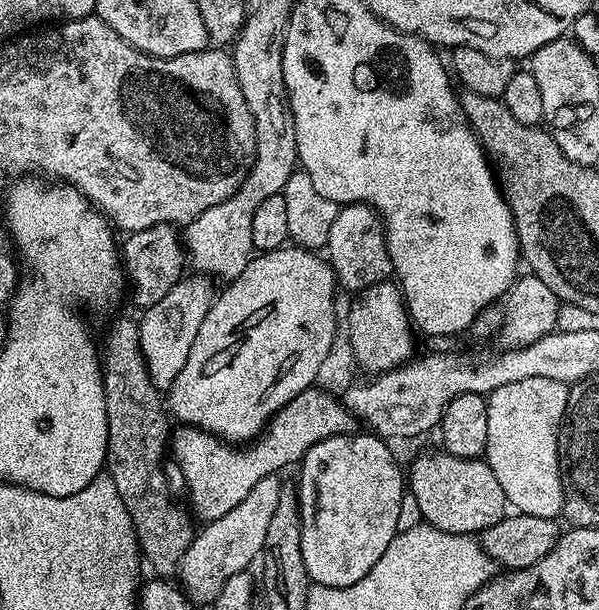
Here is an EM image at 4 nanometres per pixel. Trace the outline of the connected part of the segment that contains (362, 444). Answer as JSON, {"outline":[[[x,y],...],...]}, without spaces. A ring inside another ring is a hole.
{"outline":[[[347,434],[333,436],[324,442],[316,442],[306,451],[300,461],[302,477],[296,480],[298,489],[298,505],[302,511],[302,553],[304,566],[308,570],[311,581],[327,590],[347,588],[380,559],[380,554],[388,550],[388,542],[400,531],[398,519],[402,516],[402,484],[404,488],[404,472],[398,469],[394,456],[390,453],[391,445],[385,439],[374,434]]]}

